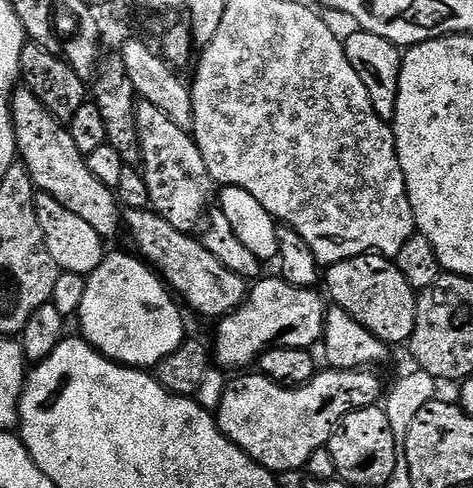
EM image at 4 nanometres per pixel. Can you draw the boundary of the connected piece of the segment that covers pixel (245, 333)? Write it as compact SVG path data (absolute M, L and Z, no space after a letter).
M276 276L277 278L266 277L257 280L249 288L248 296L245 297L242 304L233 313L227 313L225 317L219 318L217 325L220 326L216 329L214 361L219 368L225 371L231 371L231 369L240 369L236 371L247 370L249 367L255 366L263 353L273 347L278 349L282 347L298 347L299 349L311 350L313 348L312 344L315 341L317 344L323 338L324 315L326 312L325 298L323 296L320 298L315 293L317 291L315 288L291 285L289 281L285 281L279 276Z

